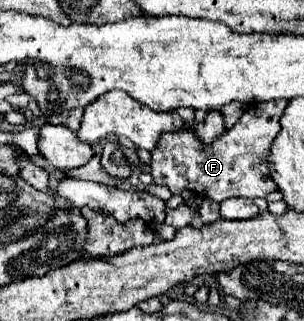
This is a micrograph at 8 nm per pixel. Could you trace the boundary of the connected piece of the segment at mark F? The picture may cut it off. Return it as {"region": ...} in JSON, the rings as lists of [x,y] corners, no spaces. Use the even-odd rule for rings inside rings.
{"region":[[[286,101],[250,105],[238,123],[212,145],[200,143],[188,125],[180,133],[164,133],[152,151],[150,175],[154,183],[168,187],[174,195],[188,189],[216,203],[222,203],[230,197],[266,197],[268,193],[276,191],[276,183],[272,181],[268,169],[268,153],[272,141],[280,133],[280,117],[286,105]]]}

